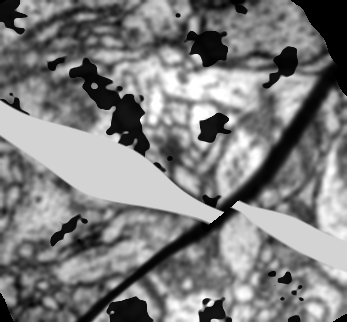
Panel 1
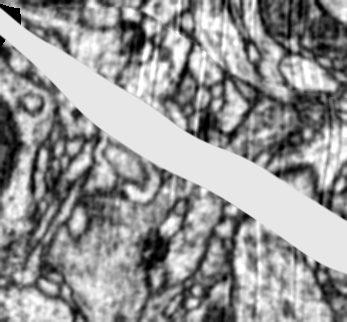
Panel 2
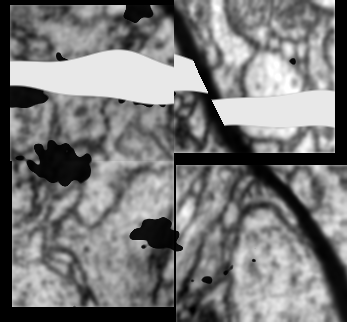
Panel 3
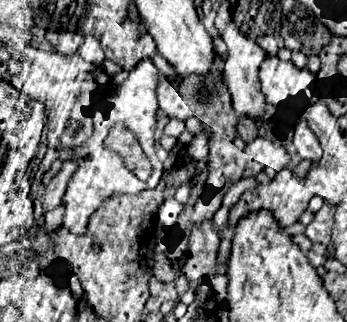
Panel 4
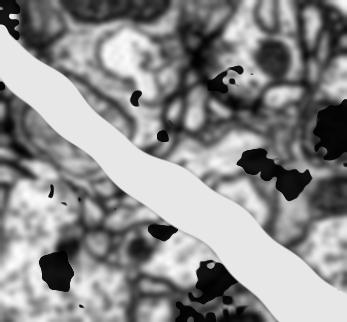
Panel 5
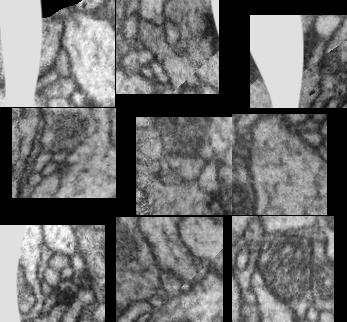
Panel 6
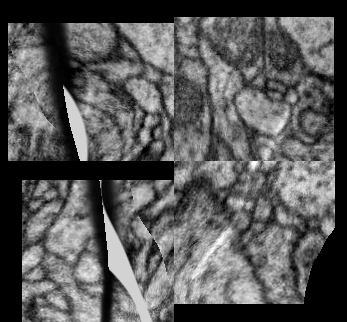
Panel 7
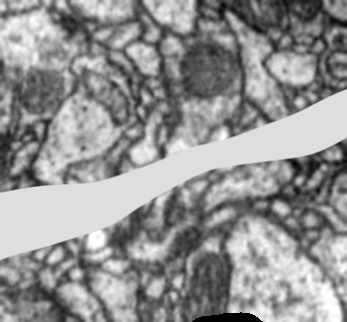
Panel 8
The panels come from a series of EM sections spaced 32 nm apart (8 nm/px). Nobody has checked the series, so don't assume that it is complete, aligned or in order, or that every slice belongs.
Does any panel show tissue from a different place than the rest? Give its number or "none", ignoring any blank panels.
5

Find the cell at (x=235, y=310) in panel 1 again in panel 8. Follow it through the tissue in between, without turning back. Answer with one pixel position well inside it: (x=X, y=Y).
(x=334, y=154)

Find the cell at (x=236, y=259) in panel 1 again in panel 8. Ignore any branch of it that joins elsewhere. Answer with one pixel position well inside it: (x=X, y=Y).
(x=297, y=69)

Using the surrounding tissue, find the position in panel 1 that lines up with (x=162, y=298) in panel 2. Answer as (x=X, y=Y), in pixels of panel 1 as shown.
(x=48, y=272)

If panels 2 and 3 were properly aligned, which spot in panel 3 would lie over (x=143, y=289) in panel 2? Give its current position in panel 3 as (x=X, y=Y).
(x=154, y=280)

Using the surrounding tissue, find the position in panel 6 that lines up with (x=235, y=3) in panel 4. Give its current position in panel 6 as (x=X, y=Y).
(x=269, y=262)

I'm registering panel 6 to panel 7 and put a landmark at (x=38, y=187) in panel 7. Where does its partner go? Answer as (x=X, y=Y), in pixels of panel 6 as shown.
(x=35, y=166)

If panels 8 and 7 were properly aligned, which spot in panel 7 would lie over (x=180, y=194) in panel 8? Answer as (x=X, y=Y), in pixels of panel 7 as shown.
(x=158, y=216)

